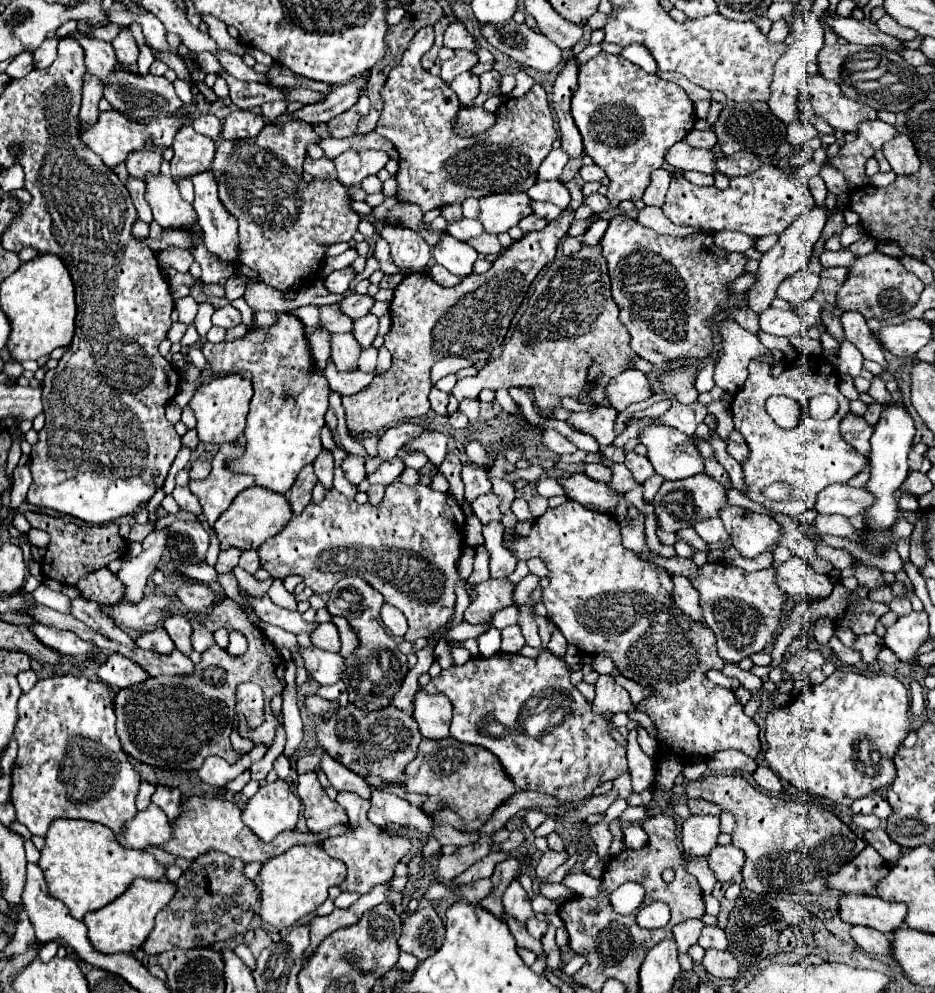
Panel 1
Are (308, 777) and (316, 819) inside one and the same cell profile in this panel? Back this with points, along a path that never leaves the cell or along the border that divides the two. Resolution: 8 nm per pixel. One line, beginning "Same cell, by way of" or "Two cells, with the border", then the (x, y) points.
Same cell, by way of (312, 798)

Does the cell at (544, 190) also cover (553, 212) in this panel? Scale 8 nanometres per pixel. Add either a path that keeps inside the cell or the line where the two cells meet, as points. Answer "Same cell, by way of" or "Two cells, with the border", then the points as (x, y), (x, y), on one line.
Two cells, with the border (530, 199), (553, 203), (555, 204), (555, 206), (558, 206), (562, 211)

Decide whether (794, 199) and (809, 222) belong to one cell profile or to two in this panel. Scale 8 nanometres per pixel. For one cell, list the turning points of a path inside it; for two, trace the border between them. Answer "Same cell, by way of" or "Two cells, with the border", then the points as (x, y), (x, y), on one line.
Two cells, with the border (779, 236), (799, 216), (801, 216), (801, 214), (804, 214), (805, 212), (808, 212), (809, 210), (812, 210), (814, 207), (816, 207)

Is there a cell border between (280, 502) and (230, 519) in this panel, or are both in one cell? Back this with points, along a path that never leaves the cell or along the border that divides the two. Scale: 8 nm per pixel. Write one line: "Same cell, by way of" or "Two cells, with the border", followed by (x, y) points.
Same cell, by way of (255, 511)

